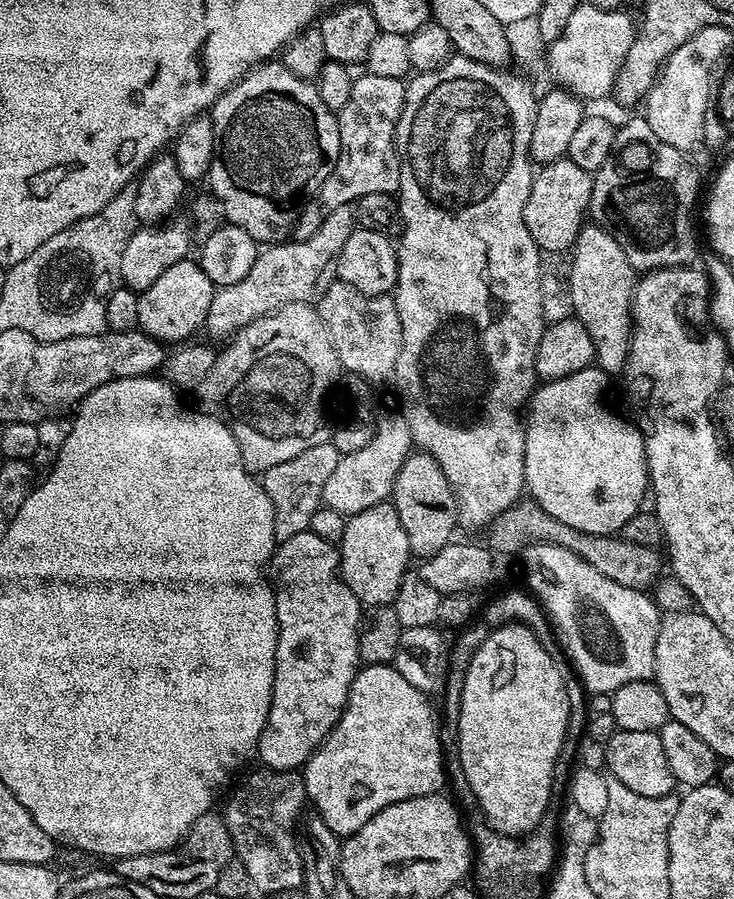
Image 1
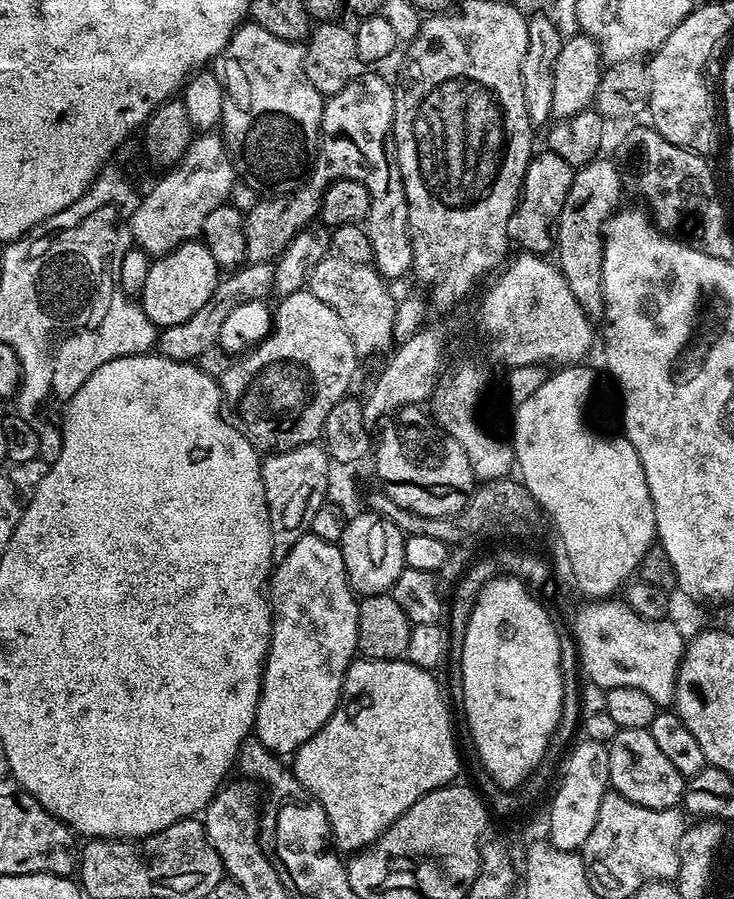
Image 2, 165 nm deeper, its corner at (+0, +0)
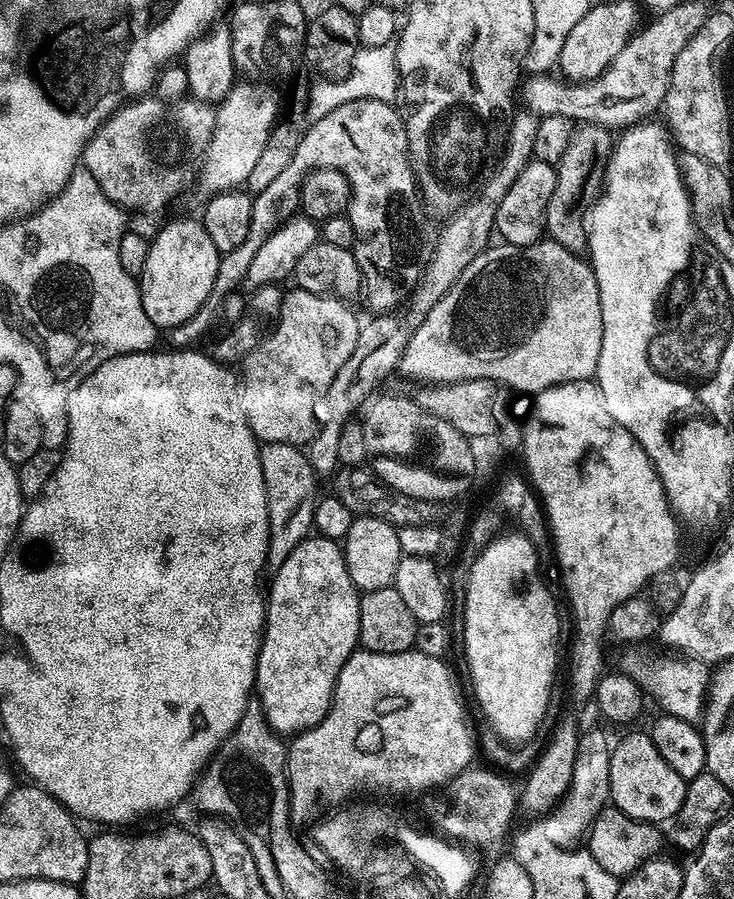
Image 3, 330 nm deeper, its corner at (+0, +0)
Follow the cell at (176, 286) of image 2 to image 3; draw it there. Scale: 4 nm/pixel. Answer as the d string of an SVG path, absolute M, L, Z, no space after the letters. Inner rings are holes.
M172 220L160 233L151 237L146 266L138 278L142 310L146 310L146 318L154 322L158 330L167 330L186 322L206 302L210 290L214 286L214 278L218 274L218 262L222 253L210 242L210 234L206 234L203 223L196 220Z

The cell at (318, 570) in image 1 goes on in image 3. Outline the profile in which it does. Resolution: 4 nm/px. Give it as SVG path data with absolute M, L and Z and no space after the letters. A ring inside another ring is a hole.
M319 534L309 535L294 548L294 554L290 554L290 558L286 558L286 562L280 568L275 569L272 580L272 589L266 592L266 611L264 613L264 640L260 643L260 653L258 654L258 662L256 663L256 683L254 685L255 695L260 695L258 700L259 707L263 708L264 716L270 722L270 726L275 732L281 734L299 734L305 732L306 729L312 728L315 724L320 724L322 718L326 718L326 714L332 705L332 695L336 689L338 682L338 674L342 670L342 666L357 651L360 643L360 635L358 634L358 606L360 605L361 593L354 586L354 582L348 573L348 567L344 561L344 549L337 541L327 540L326 537Z

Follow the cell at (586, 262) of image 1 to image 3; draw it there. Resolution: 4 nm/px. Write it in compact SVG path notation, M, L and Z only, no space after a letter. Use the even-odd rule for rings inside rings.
M581 123L573 127L570 146L562 153L556 165L556 181L554 194L550 194L550 206L546 206L544 230L547 239L558 246L566 246L566 250L577 254L588 247L588 235L584 229L584 218L589 208L596 203L596 197L604 180L604 165L614 143L614 136L607 127L596 123Z

